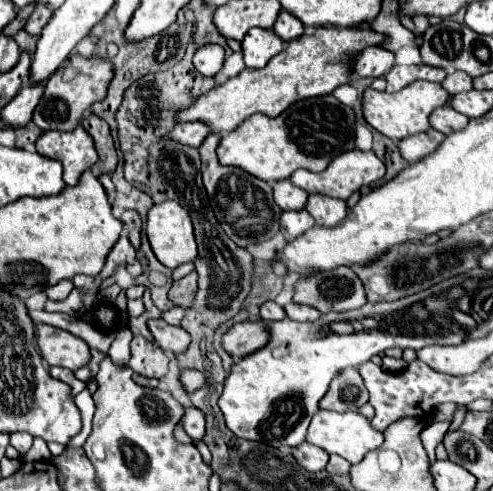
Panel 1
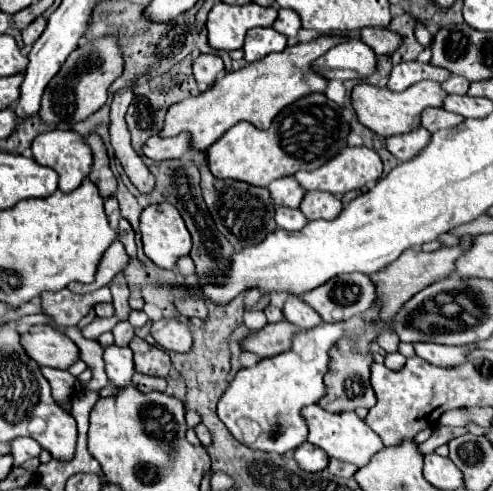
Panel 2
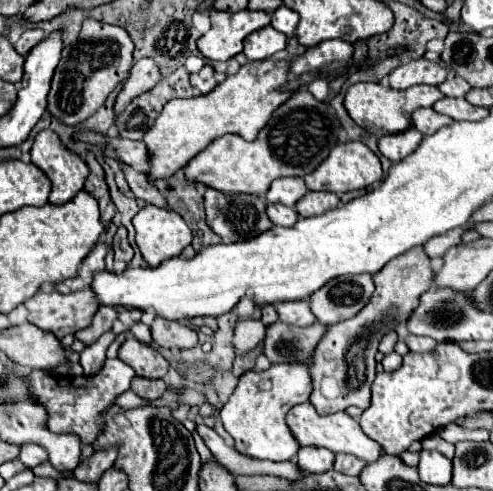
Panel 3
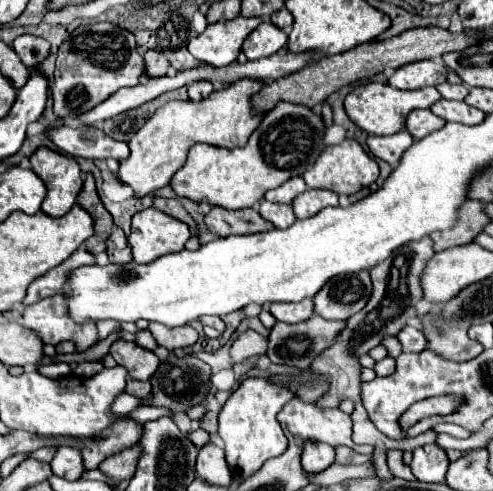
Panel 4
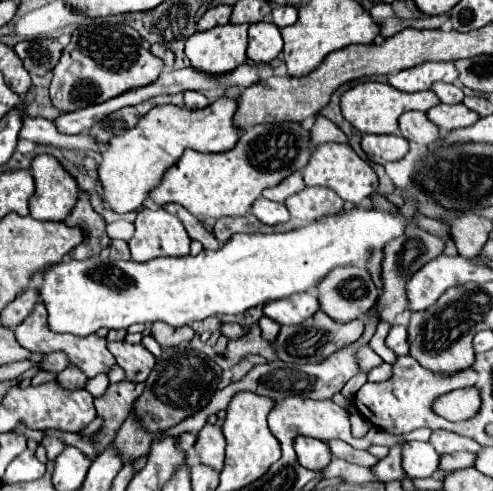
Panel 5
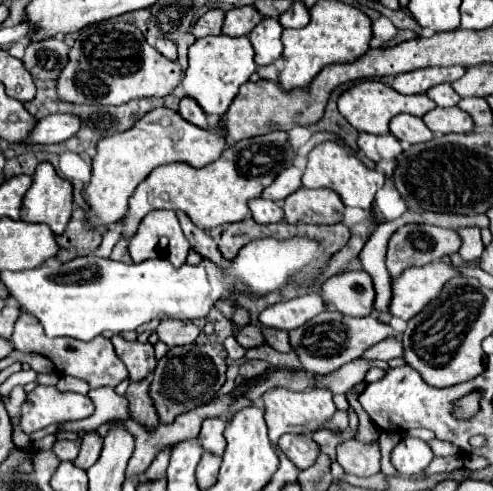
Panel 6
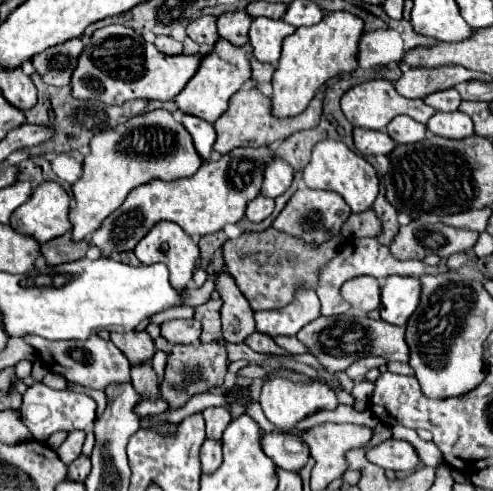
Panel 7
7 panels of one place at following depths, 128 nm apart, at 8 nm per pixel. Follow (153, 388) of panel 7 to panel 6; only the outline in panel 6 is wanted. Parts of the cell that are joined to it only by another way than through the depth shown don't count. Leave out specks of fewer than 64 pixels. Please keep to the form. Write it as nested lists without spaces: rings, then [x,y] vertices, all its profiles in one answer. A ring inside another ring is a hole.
[[[150,380],[130,382],[126,398],[130,404],[130,418],[152,432],[158,426],[158,416],[156,416],[156,410],[152,408],[152,400],[148,396],[148,384],[150,384]]]

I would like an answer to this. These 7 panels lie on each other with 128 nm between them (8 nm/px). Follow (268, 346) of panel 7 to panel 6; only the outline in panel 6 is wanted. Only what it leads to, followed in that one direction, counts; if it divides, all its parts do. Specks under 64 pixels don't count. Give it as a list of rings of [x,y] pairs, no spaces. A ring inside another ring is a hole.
[[[252,324],[238,328],[238,330],[234,332],[234,338],[236,338],[236,342],[238,342],[240,346],[244,346],[244,348],[254,348],[254,346],[264,344],[262,330],[256,328],[256,326],[252,326]]]

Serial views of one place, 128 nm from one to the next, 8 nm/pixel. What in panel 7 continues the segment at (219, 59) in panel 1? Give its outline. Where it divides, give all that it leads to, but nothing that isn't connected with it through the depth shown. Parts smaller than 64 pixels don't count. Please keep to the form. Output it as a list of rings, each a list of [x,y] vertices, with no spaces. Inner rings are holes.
[[[186,112],[180,114],[180,122],[186,126],[186,130],[192,134],[194,138],[194,146],[198,150],[198,154],[204,158],[204,160],[210,160],[210,150],[212,150],[212,144],[216,140],[216,132],[214,132],[214,126],[210,122],[204,122],[200,120],[198,116],[190,116]]]

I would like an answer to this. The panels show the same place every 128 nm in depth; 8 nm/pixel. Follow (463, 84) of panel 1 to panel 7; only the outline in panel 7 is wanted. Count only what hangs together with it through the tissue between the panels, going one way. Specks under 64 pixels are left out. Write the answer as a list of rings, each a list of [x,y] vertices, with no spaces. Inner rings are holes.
[[[448,88],[448,90],[440,90],[440,92],[434,92],[434,94],[426,96],[424,102],[428,106],[432,106],[434,110],[448,112],[448,110],[456,110],[462,100],[460,100],[460,94],[454,88]]]

